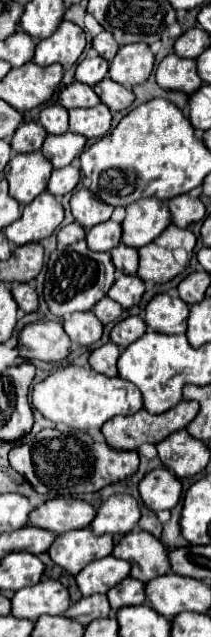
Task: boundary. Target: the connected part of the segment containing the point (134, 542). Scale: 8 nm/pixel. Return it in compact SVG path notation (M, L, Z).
M129 531L113 547L113 553L119 559L131 563L131 577L147 583L159 575L169 573L167 551L149 531Z

